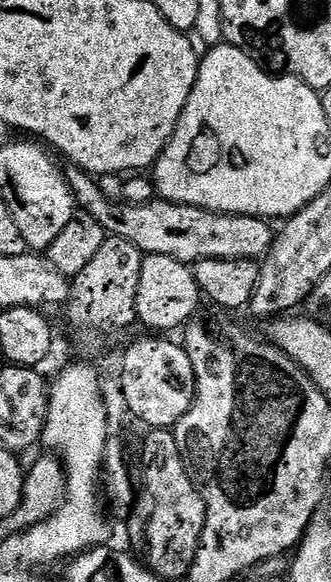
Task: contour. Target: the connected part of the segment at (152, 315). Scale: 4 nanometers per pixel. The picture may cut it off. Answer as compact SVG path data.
M164 254L146 256L140 270L140 290L136 294L136 310L138 320L148 327L155 328L155 333L170 334L173 328L181 329L190 323L199 311L198 303L204 297L198 288L191 265L180 262L176 258L168 258Z

